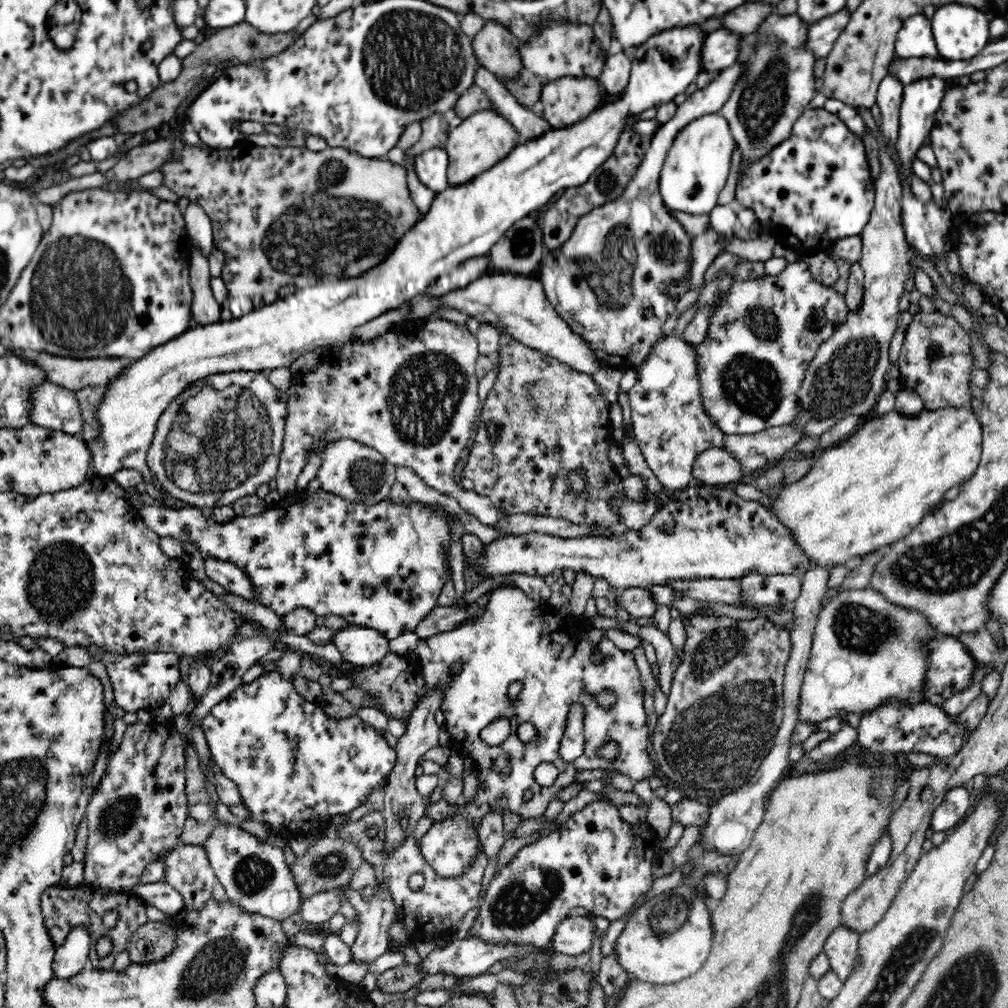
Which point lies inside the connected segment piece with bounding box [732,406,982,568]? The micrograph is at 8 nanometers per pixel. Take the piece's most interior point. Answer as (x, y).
(872, 489)

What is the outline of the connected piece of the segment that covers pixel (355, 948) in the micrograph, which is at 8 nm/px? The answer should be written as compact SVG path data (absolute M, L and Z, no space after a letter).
M346 883L346 899L360 915L360 926L354 944L351 946L351 960L370 964L378 960L389 949L390 935L388 930L397 920L395 904L391 894L385 888L375 886L374 894L369 901L364 901L360 892L350 889Z

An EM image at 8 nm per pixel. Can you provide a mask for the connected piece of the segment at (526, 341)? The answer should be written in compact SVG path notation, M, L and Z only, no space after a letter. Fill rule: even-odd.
M491 271L473 280L464 288L451 290L439 297L428 297L422 294L410 303L409 311L408 309L404 311L400 307L387 310L384 314L356 327L351 333L350 340L369 341L388 332L400 330L407 325L419 323L421 319L436 312L438 308L452 308L470 318L476 318L480 323L491 324L499 330L510 333L512 338L524 346L554 357L567 364L572 370L591 375L598 369L604 368L589 344L581 336L572 332L568 324L554 310L536 275L523 276Z

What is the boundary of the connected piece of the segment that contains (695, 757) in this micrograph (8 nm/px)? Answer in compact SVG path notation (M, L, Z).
M698 612L681 618L686 629L686 646L680 665L674 668L672 684L667 696L667 705L662 716L656 722L656 728L652 734L652 748L657 753L657 762L663 774L672 782L678 782L682 787L702 788L704 790L725 790L726 788L740 788L746 784L760 766L762 760L774 746L774 737L778 733L783 722L784 710L784 676L785 667L791 656L791 636L790 633L780 627L772 625L764 617L754 618L754 620L734 620L728 616L716 616L716 612Z

